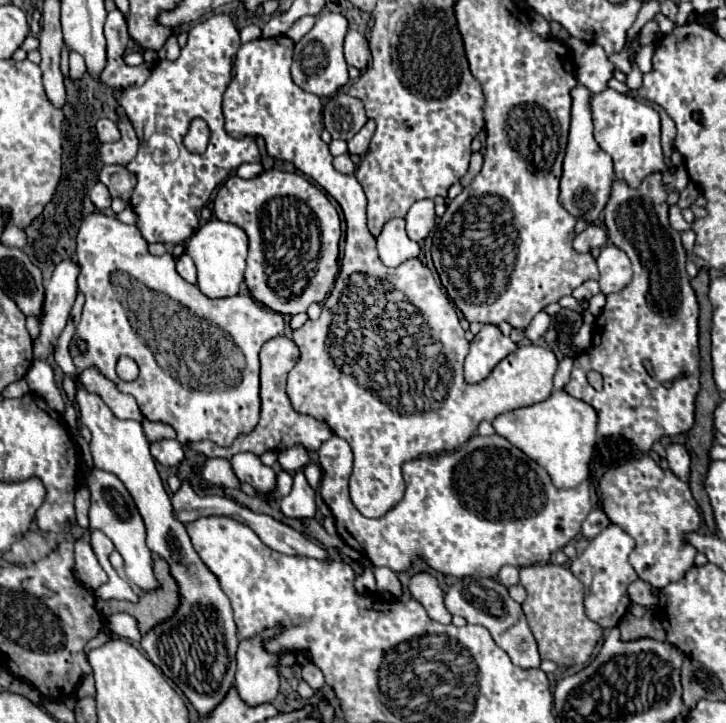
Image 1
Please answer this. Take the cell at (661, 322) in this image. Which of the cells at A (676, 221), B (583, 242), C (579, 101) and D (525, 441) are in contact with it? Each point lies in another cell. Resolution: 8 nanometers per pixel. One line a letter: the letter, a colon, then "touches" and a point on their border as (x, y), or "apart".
A: touches (669, 221)
B: touches (606, 234)
C: touches (609, 195)
D: touches (577, 398)

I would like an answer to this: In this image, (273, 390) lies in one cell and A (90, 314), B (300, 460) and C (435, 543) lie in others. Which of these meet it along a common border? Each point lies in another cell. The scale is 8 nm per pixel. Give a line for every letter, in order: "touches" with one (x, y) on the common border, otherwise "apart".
A: touches (259, 398)
B: touches (294, 445)
C: touches (324, 442)

